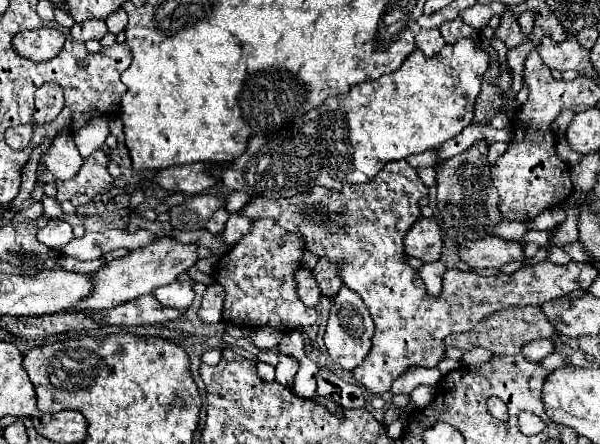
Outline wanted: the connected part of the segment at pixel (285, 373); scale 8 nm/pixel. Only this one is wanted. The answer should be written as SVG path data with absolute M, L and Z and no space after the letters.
M279 355L279 363L277 363L277 383L291 387L293 385L293 377L299 369L299 361L291 359L287 355Z

